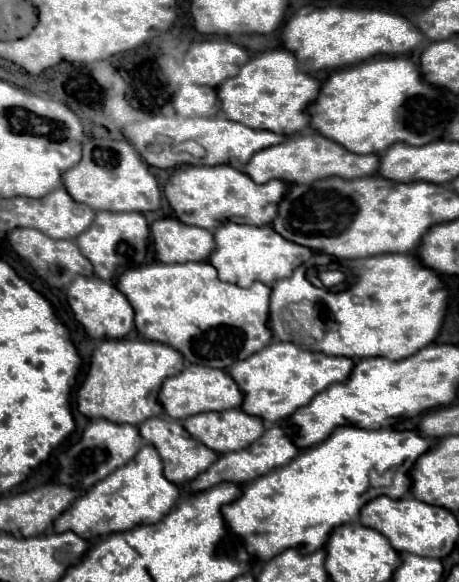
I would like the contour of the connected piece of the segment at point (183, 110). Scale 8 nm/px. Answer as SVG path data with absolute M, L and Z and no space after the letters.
M200 85L182 87L174 97L174 109L182 117L220 115L218 93L212 87L200 87Z

